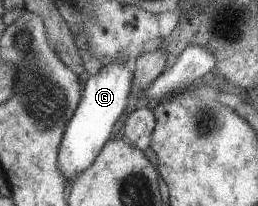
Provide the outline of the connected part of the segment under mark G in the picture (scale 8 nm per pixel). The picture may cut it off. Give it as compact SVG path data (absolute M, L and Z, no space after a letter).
M126 62L102 64L93 75L85 76L84 97L68 121L60 141L57 165L65 181L79 176L96 159L105 141L112 138L111 129L117 118L125 111L132 90L133 72Z

